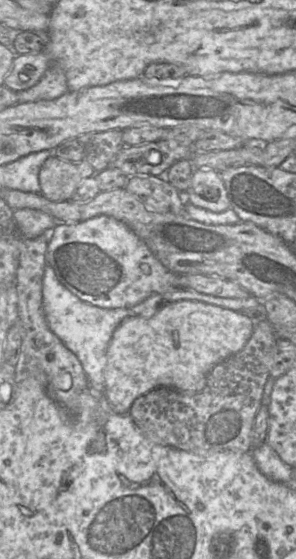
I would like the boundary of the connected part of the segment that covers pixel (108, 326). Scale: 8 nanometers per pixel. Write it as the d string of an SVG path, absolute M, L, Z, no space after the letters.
M47 263L42 278L42 297L45 316L50 329L59 337L65 346L80 361L90 385L97 391L104 391L104 370L106 366L107 348L113 333L119 324L129 317L147 318L152 316L164 305L179 300L204 302L222 308L245 313L253 319L261 318L261 302L254 296L248 298L223 298L197 292L193 289L176 289L165 293L154 294L133 307L100 308L82 301L70 292L57 278L53 268Z

